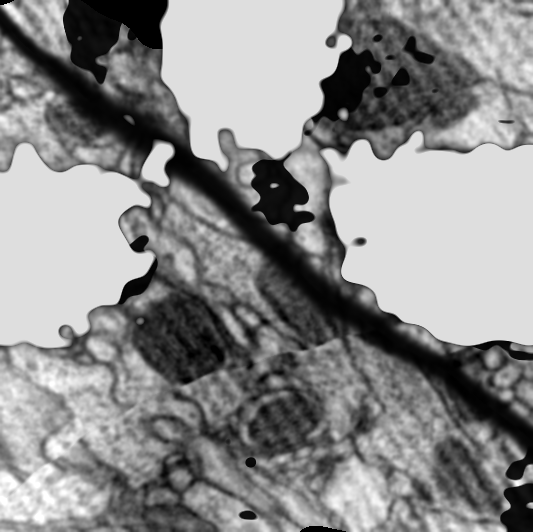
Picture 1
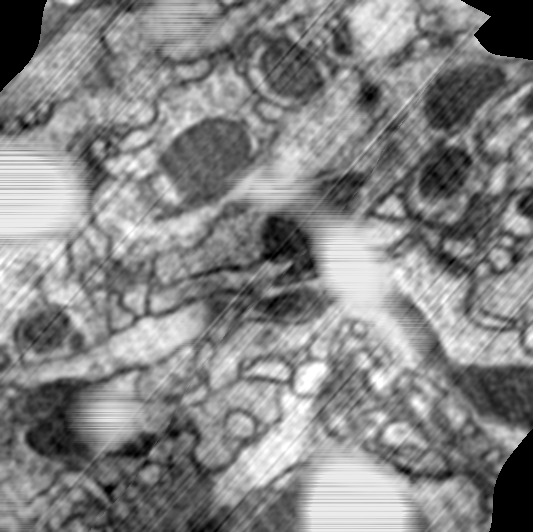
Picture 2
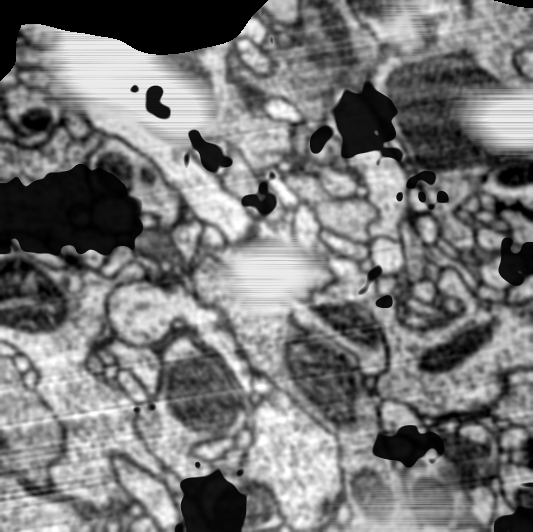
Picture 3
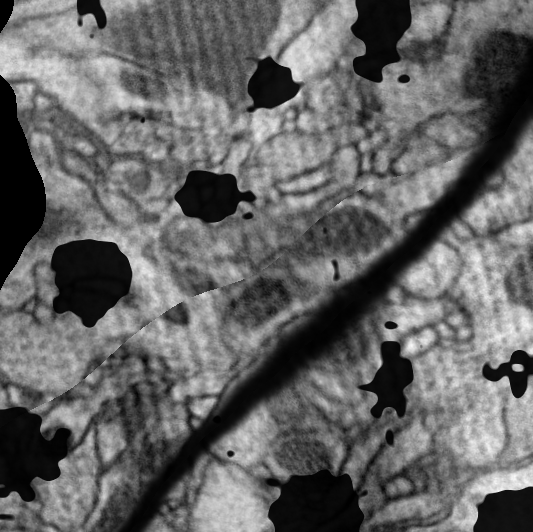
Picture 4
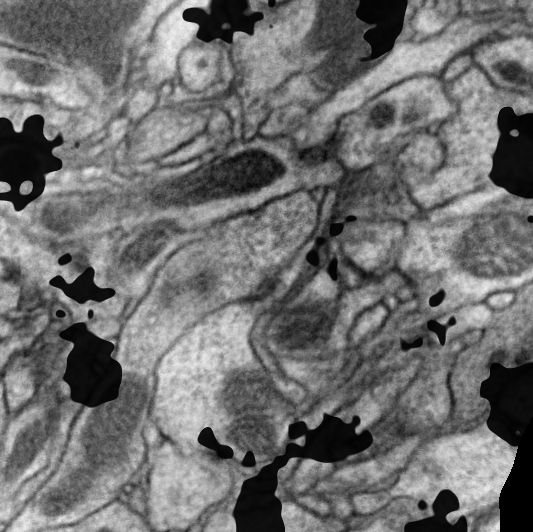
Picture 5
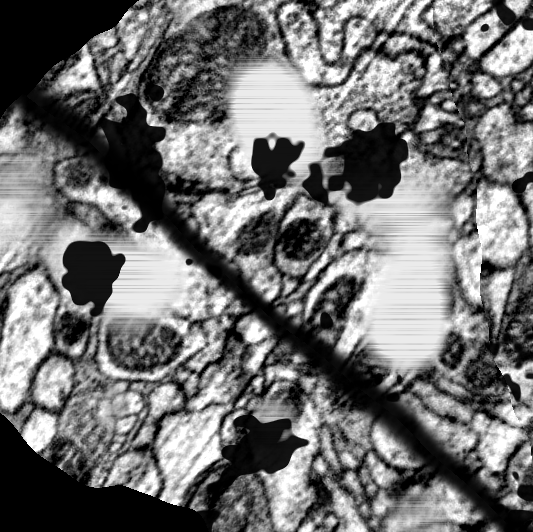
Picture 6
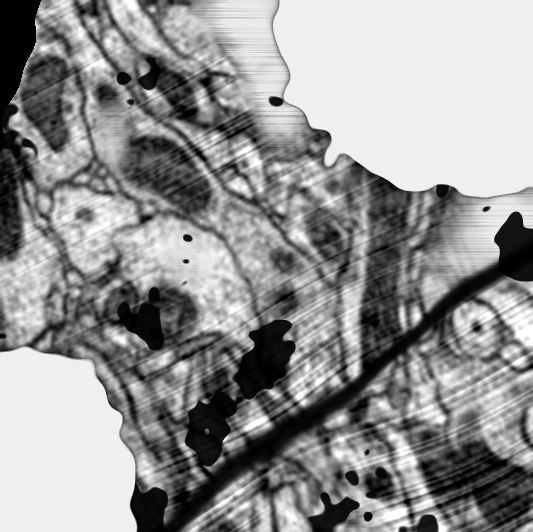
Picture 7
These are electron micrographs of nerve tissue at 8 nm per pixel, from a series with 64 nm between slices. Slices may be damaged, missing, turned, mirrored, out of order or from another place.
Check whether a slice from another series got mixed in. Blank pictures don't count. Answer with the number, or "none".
6

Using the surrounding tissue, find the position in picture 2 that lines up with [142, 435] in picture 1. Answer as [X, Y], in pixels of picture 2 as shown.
[162, 41]

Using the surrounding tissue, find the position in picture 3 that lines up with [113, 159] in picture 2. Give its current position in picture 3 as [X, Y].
[114, 353]

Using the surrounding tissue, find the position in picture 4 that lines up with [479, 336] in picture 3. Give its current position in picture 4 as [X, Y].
[154, 252]

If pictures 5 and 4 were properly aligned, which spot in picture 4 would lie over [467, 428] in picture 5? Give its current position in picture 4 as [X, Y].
[521, 464]

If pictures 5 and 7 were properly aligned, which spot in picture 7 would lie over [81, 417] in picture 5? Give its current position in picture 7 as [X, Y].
[184, 144]

